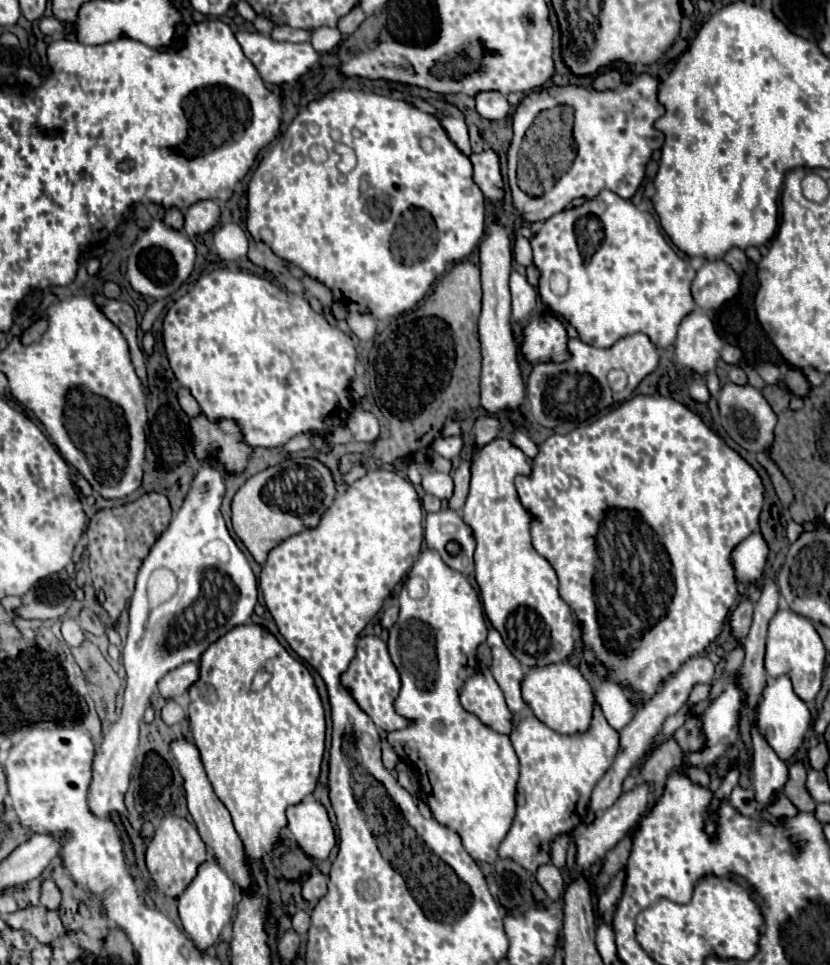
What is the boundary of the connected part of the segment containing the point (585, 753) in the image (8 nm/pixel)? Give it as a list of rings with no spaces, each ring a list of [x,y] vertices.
[[[594,703],[592,723],[584,733],[558,735],[534,715],[528,715],[512,729],[510,739],[520,761],[518,811],[506,839],[498,847],[498,855],[502,859],[510,857],[524,869],[536,873],[540,865],[550,863],[548,851],[554,837],[570,833],[584,819],[592,787],[612,765],[620,747],[620,735],[604,719],[600,705]]]

